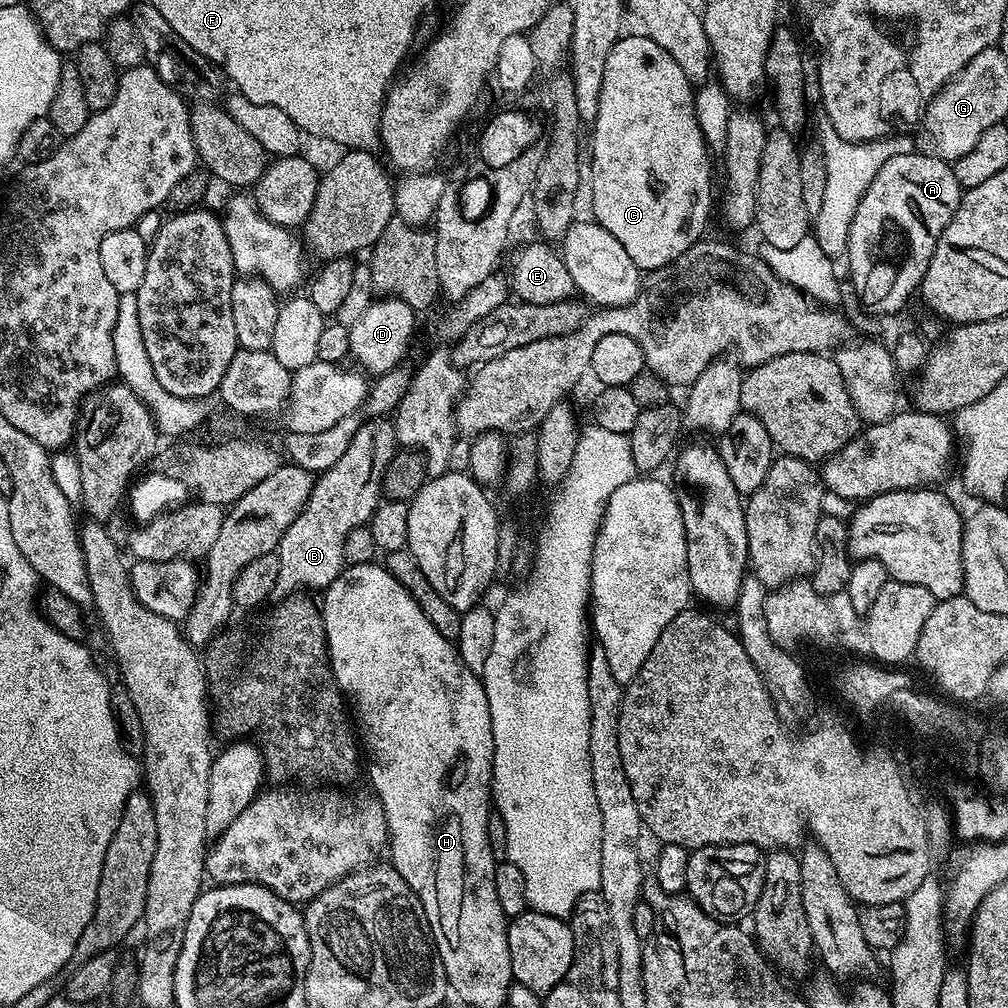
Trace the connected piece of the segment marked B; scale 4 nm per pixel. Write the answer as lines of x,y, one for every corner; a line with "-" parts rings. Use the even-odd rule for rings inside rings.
368,418
354,434
346,454
334,466
315,477
306,506
298,518
290,522
276,552
277,597
312,590
308,588
323,590
344,571
346,565
342,558
342,546
346,542
346,534
355,528
365,527
371,520
374,510
382,502
383,476
397,451
395,423
388,418

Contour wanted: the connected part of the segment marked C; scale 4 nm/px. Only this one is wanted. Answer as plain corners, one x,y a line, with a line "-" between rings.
637,34
637,36
621,35
617,40
614,50
610,50
610,58
606,58
606,74
602,74
602,90
598,98
598,114
592,132
592,212
596,223
601,224
618,242
622,242
622,250
630,254
630,258
641,270
655,270
664,268
670,262
674,262
690,246
694,246
705,235
704,227
708,224
708,215
714,212
714,192
712,196
712,160
708,143
704,141
702,130
698,126
698,114
696,113
696,94
692,81
686,78
682,66
658,46
649,36

